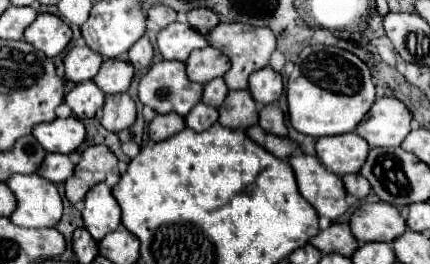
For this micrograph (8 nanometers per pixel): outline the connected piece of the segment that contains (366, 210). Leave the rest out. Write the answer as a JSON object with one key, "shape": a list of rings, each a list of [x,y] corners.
{"shape":[[[363,202],[351,216],[353,236],[365,242],[393,242],[407,230],[399,210],[385,202]]]}

